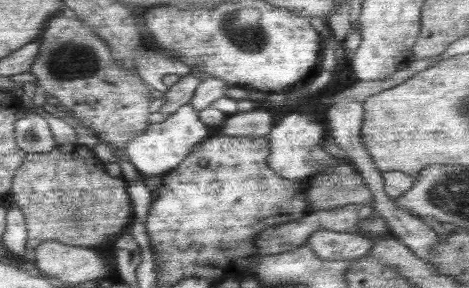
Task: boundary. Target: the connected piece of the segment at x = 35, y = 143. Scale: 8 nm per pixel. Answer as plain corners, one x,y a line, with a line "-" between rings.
28,113
16,120
16,145
27,153
50,152
57,145
45,118

